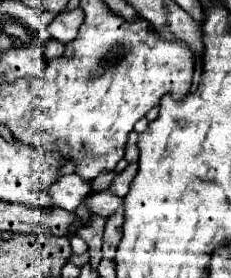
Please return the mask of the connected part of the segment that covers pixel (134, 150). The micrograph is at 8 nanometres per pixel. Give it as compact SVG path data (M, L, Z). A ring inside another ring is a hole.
M131 132L129 134L129 142L127 142L127 148L125 148L125 160L131 164L131 162L137 162L139 158L139 148L137 148L137 132Z

